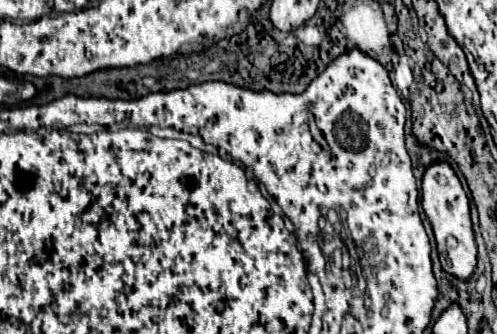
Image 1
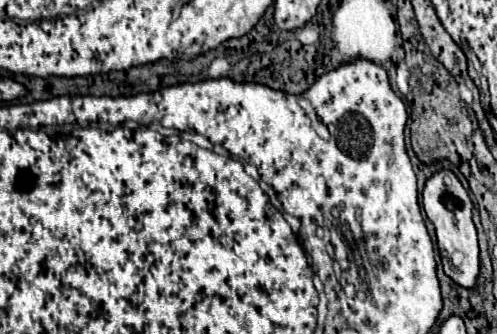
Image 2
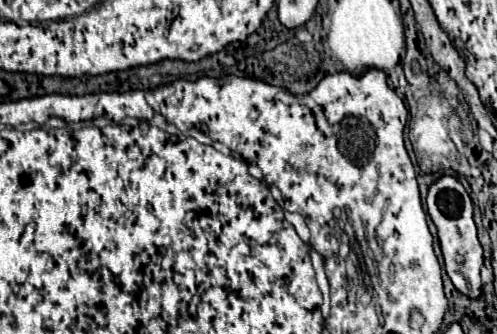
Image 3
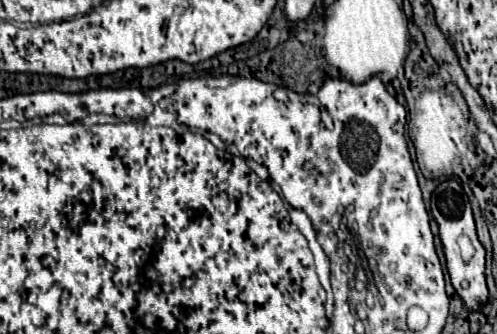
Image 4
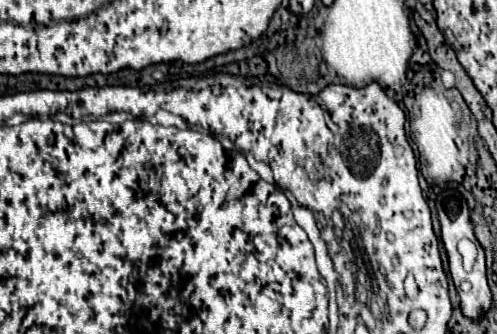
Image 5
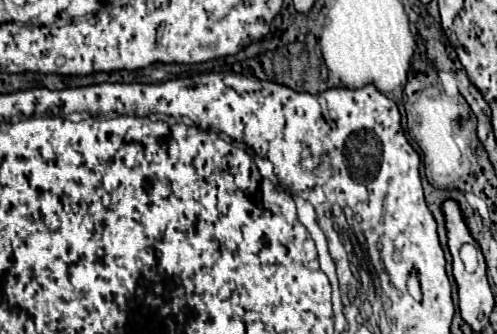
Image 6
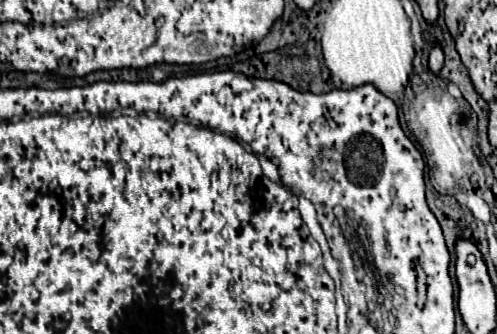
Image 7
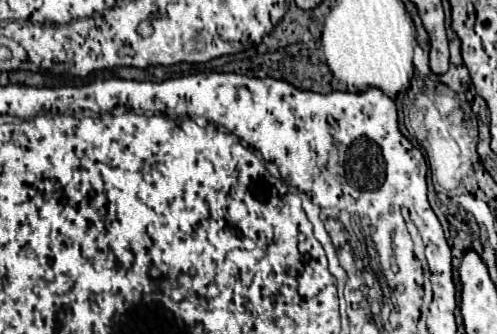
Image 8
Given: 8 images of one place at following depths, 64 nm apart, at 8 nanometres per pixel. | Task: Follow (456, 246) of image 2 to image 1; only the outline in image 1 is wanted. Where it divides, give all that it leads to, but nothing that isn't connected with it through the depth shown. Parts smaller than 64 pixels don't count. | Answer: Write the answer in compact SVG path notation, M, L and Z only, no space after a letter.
M438 160L426 168L422 176L422 208L432 224L442 268L456 278L468 280L476 268L476 242L470 222L470 200L448 162Z

